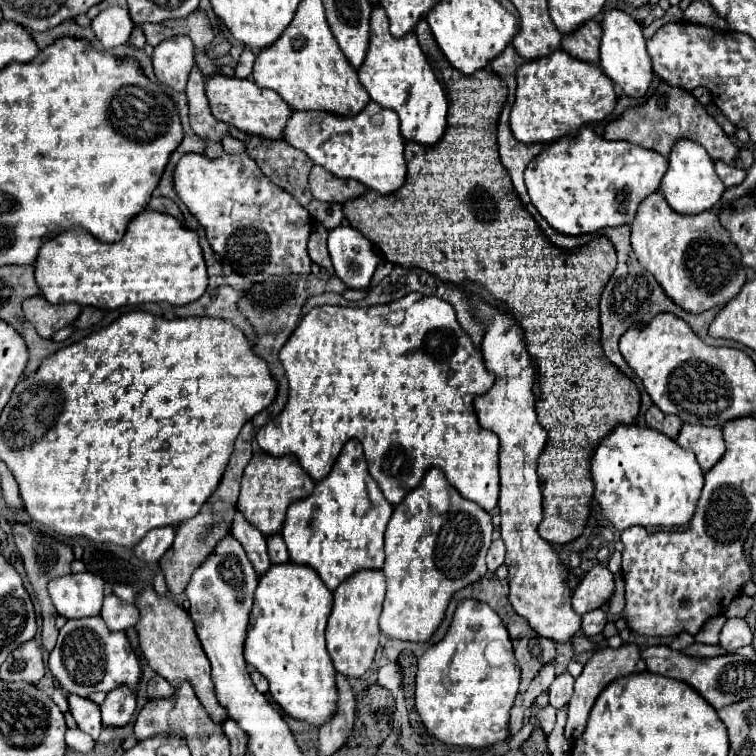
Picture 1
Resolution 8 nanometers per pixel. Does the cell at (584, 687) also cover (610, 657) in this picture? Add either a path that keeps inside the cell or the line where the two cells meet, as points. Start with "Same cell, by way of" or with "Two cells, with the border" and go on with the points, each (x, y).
Same cell, by way of (598, 675)

